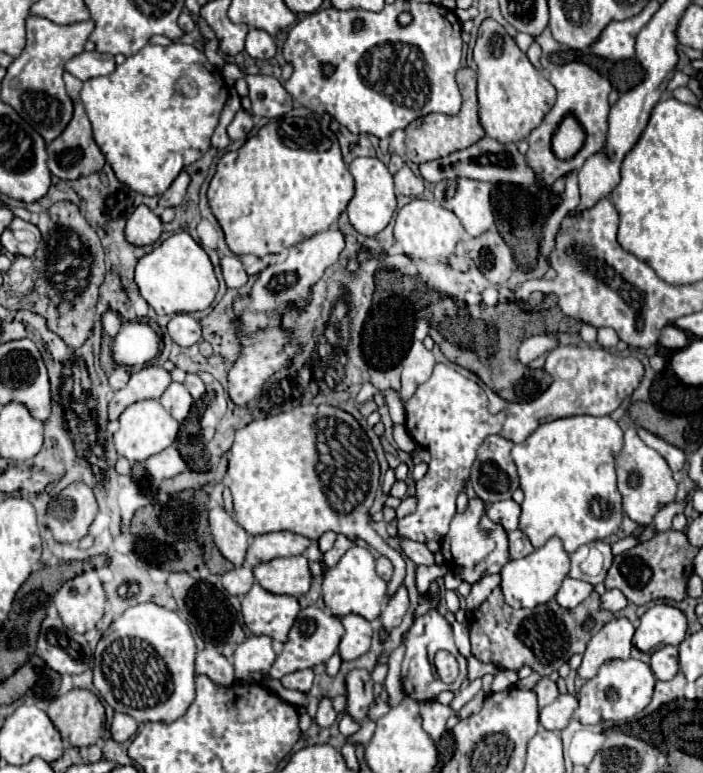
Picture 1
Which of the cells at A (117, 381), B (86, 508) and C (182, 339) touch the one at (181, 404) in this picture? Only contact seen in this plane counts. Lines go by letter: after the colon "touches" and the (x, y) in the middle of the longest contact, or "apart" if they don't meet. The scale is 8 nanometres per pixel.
A: apart
B: apart
C: apart

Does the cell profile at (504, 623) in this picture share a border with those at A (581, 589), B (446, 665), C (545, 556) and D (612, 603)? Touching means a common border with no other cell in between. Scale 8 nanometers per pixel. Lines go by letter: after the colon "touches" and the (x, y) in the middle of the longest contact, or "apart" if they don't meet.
A: touches (575, 606)
B: apart
C: touches (522, 607)
D: touches (603, 608)

